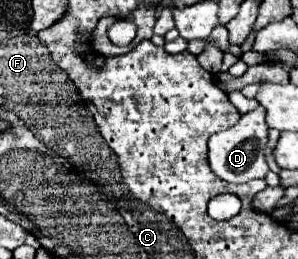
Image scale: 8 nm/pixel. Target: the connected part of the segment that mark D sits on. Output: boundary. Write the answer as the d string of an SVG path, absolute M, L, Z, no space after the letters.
M258 106L256 110L244 114L240 122L224 132L218 132L208 142L208 160L212 172L226 182L248 182L254 178L264 178L268 174L268 164L264 160L264 146L268 142L268 126L266 126L266 110Z

